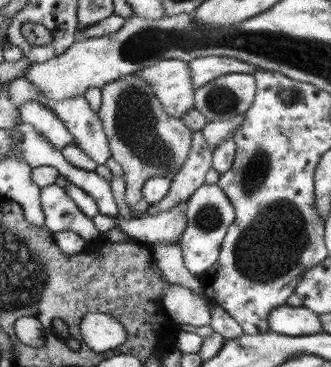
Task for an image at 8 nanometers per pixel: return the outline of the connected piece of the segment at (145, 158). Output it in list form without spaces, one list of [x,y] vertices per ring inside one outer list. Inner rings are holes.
[[[128,74],[112,82],[104,83],[101,88],[101,105],[98,118],[110,156],[122,168],[122,178],[125,182],[124,201],[130,207],[134,218],[145,214],[148,204],[144,202],[140,192],[144,181],[156,175],[170,175],[174,177],[186,155],[190,151],[190,137],[192,134],[180,119],[164,113],[162,105],[152,93],[150,85],[138,75]]]

